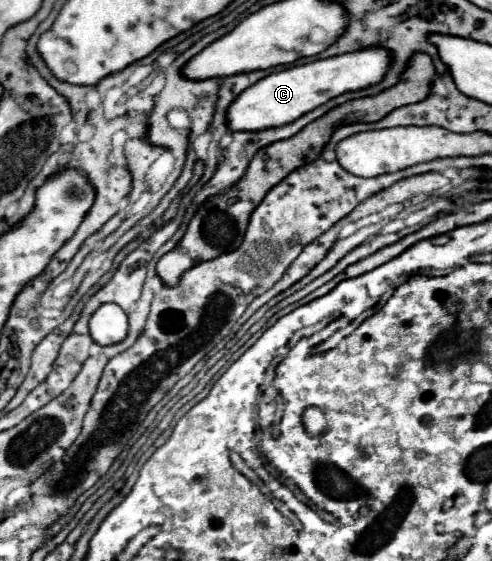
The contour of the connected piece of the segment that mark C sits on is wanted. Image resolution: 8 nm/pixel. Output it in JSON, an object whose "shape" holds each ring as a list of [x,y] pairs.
{"shape":[[[368,46],[356,52],[314,60],[302,66],[292,66],[280,72],[272,72],[246,88],[228,110],[230,130],[264,130],[294,122],[302,114],[322,106],[330,98],[344,92],[362,90],[378,84],[392,64],[392,52],[386,46]]]}

